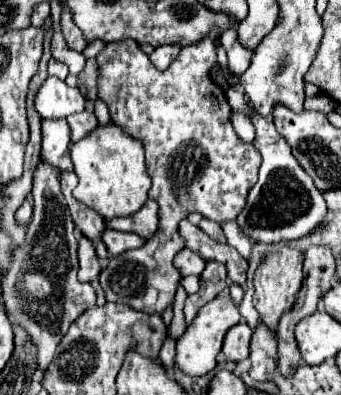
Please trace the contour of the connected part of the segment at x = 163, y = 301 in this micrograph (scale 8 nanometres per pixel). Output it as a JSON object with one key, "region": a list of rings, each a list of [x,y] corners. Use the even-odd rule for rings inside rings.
{"region":[[[217,32],[209,34],[203,42],[191,44],[181,48],[179,56],[171,62],[167,70],[157,70],[147,54],[137,46],[135,40],[123,40],[123,42],[109,42],[103,52],[97,56],[99,66],[99,98],[107,104],[111,112],[111,120],[131,138],[139,140],[145,148],[147,158],[147,172],[153,180],[153,186],[149,190],[149,198],[159,204],[159,232],[155,238],[147,240],[145,246],[137,250],[127,250],[121,256],[109,258],[107,268],[101,270],[99,282],[105,290],[105,296],[109,302],[127,304],[135,310],[143,310],[149,314],[163,314],[165,308],[173,306],[175,292],[181,280],[179,270],[173,266],[173,258],[179,254],[179,250],[185,248],[185,242],[179,234],[179,222],[187,218],[191,212],[199,212],[209,220],[223,222],[223,220],[235,220],[237,214],[245,206],[245,196],[251,190],[251,186],[257,182],[257,168],[259,168],[259,152],[253,148],[253,144],[243,144],[231,126],[231,108],[225,98],[225,92],[211,80],[211,66],[217,60],[213,38]],[[149,288],[157,290],[157,302],[155,306],[145,306],[143,296]]]}

